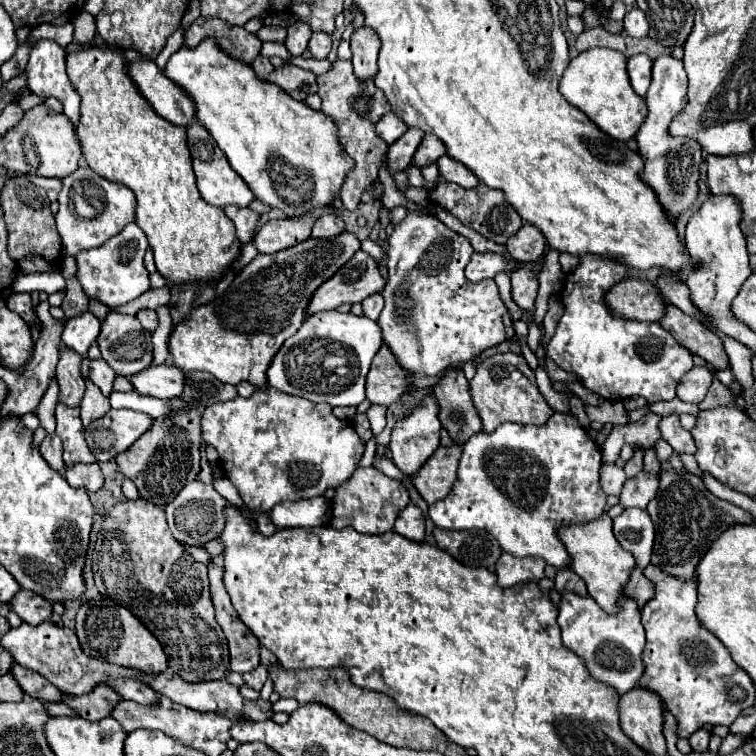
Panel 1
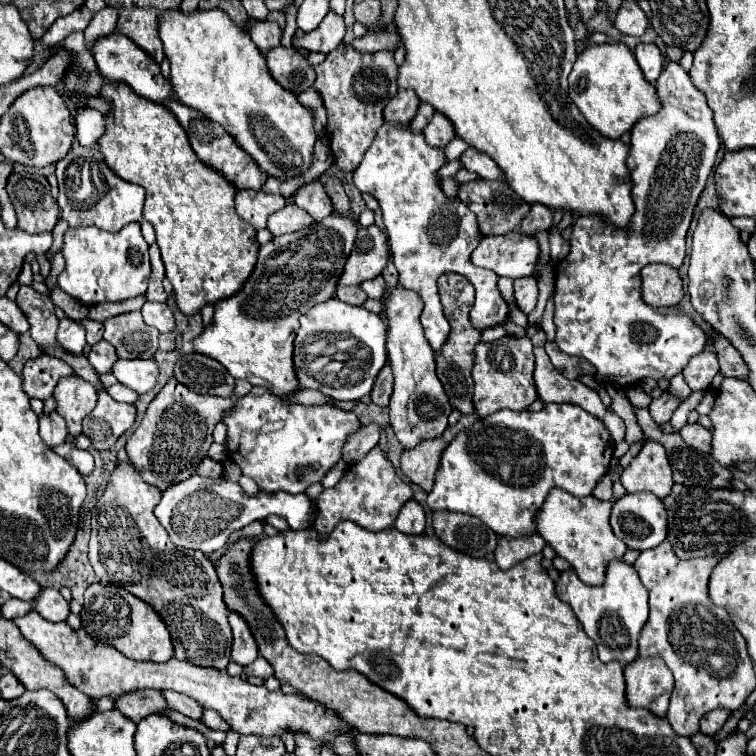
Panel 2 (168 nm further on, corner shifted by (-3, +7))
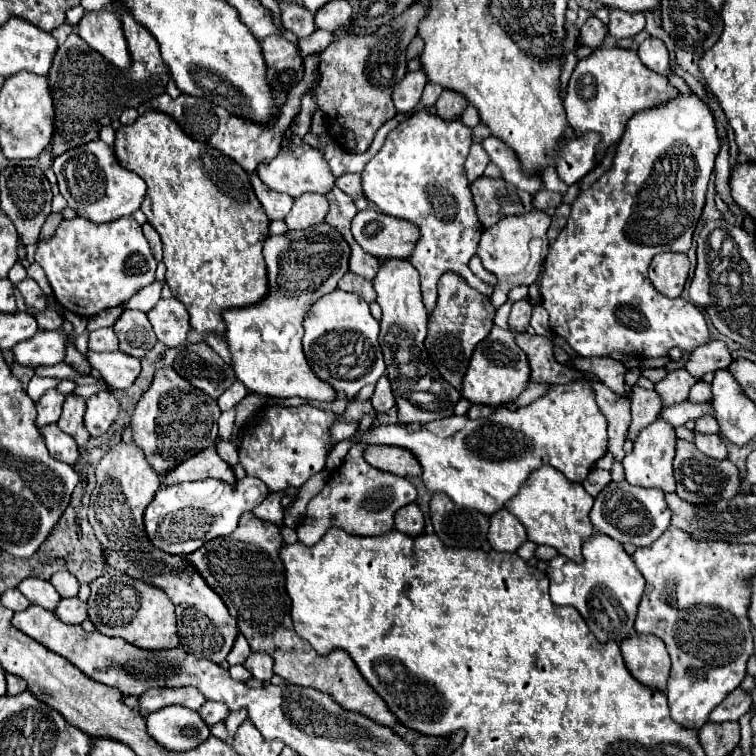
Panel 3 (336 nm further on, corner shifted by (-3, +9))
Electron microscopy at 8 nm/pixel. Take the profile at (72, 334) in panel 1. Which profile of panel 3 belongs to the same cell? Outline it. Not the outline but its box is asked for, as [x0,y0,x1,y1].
[13,328,69,368]

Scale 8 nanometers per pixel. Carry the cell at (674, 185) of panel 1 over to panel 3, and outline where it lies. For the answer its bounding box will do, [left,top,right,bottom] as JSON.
[539,92,719,358]

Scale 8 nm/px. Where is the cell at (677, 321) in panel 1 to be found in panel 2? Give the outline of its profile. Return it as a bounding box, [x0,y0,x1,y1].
[713,334,749,380]

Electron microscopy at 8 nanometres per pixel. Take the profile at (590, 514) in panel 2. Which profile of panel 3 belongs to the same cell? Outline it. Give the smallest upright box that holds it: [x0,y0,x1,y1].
[507,466,597,562]

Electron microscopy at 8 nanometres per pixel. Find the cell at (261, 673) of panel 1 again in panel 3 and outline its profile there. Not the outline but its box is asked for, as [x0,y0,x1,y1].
[243,652,273,680]

